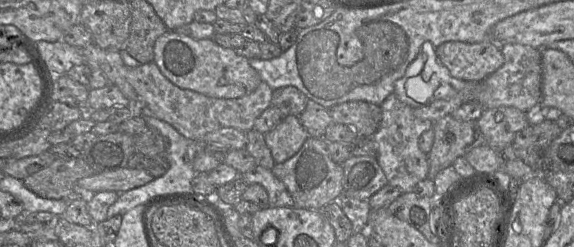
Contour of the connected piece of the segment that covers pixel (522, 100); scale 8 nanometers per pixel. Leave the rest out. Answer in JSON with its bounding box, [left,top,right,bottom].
[476,43,542,113]

